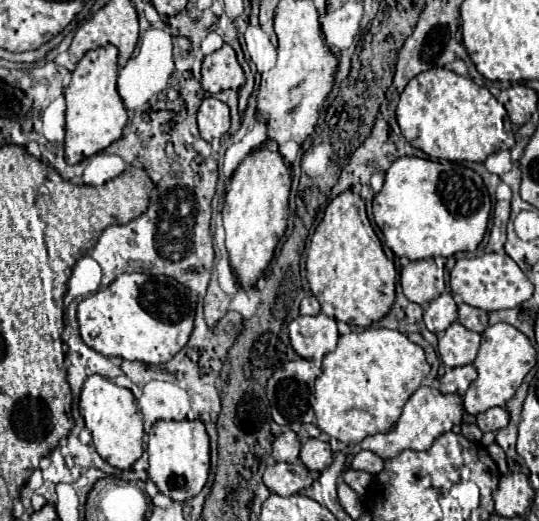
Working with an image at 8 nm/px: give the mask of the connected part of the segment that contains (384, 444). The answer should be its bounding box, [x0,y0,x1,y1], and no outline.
[347,387,463,467]

